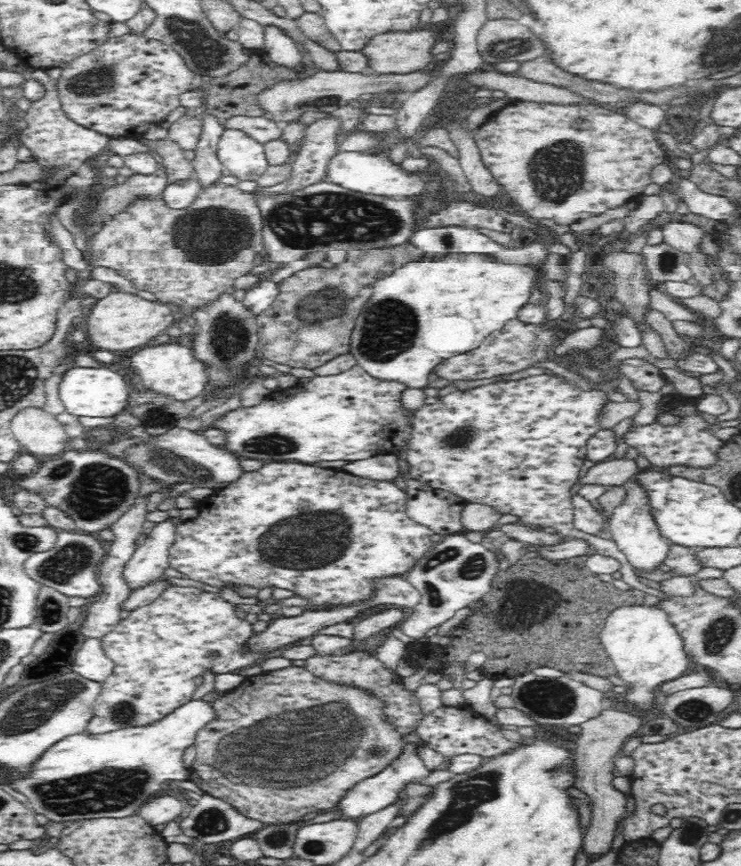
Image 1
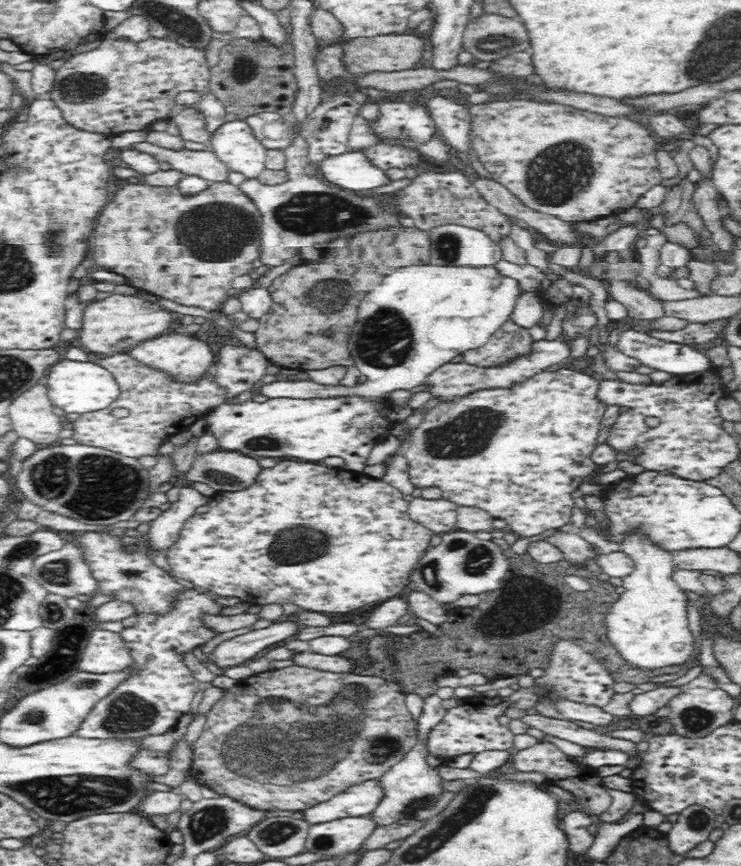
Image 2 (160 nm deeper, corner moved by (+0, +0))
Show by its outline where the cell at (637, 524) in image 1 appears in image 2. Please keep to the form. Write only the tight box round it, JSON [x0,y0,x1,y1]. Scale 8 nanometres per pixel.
[606,532,695,670]

